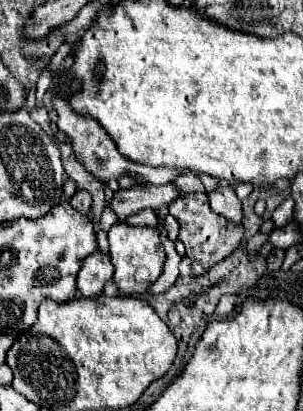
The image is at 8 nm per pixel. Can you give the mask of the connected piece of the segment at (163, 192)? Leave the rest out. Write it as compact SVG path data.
M143 185L133 189L119 189L109 201L109 209L117 215L117 221L125 221L129 215L141 209L153 209L153 205L169 205L177 199L177 191L167 185Z

